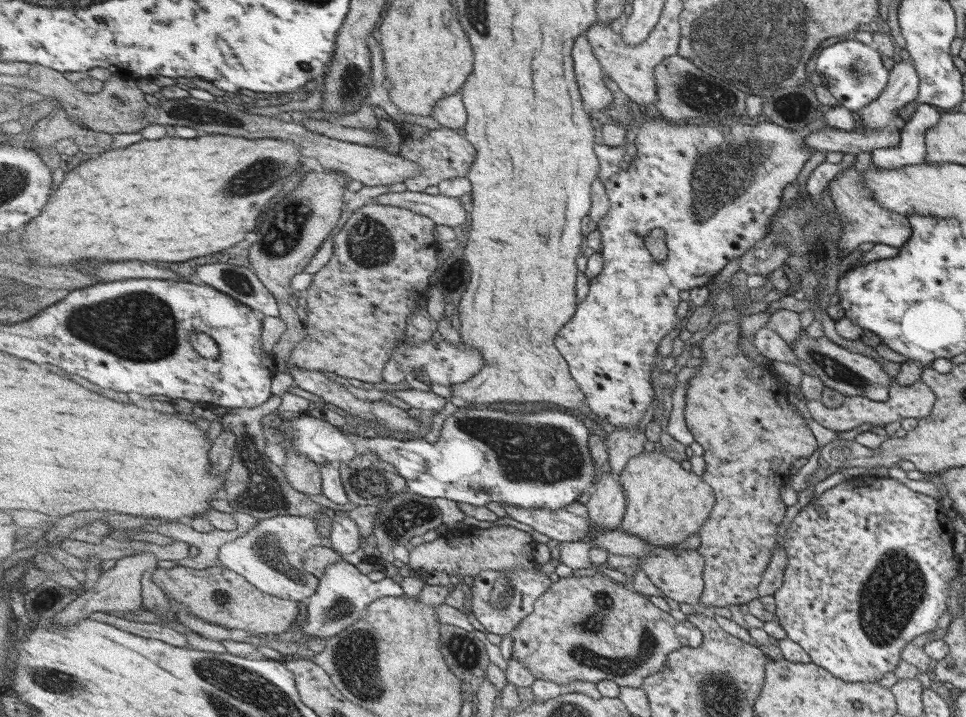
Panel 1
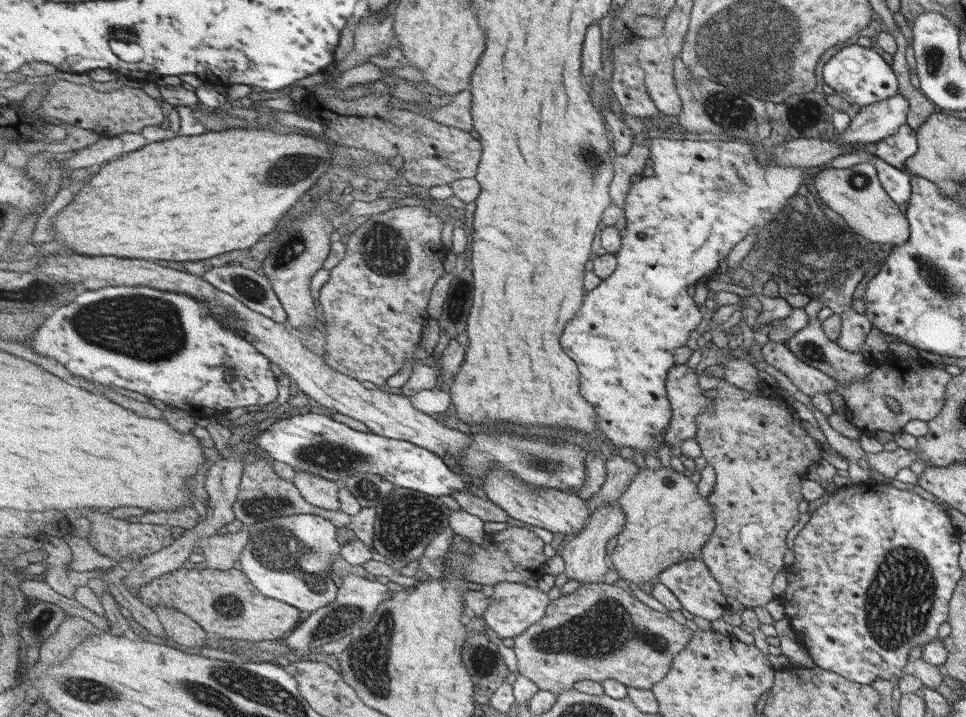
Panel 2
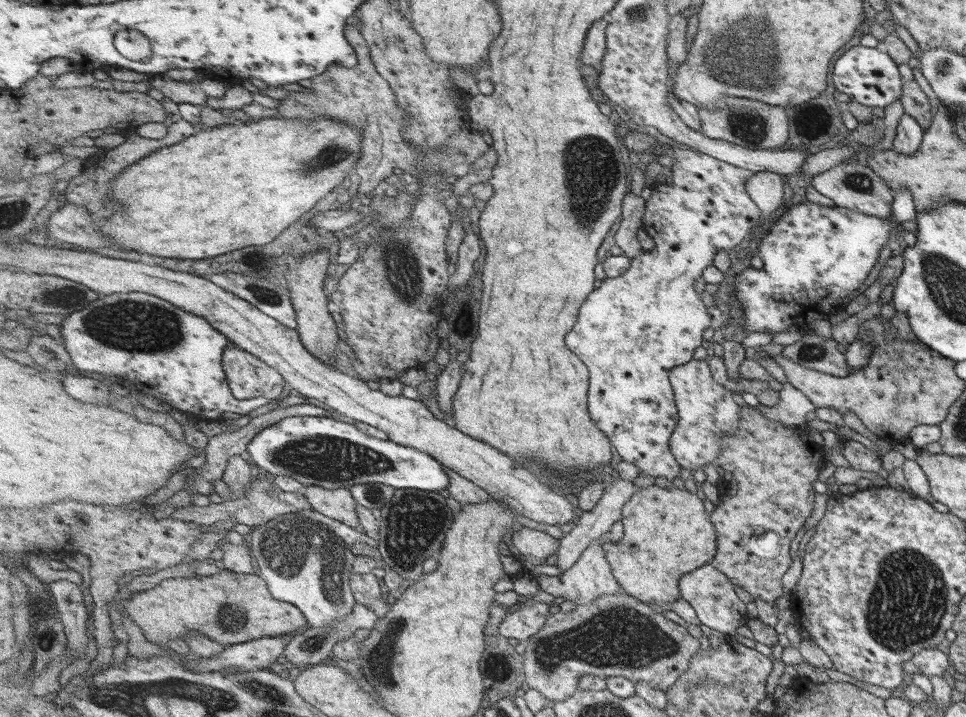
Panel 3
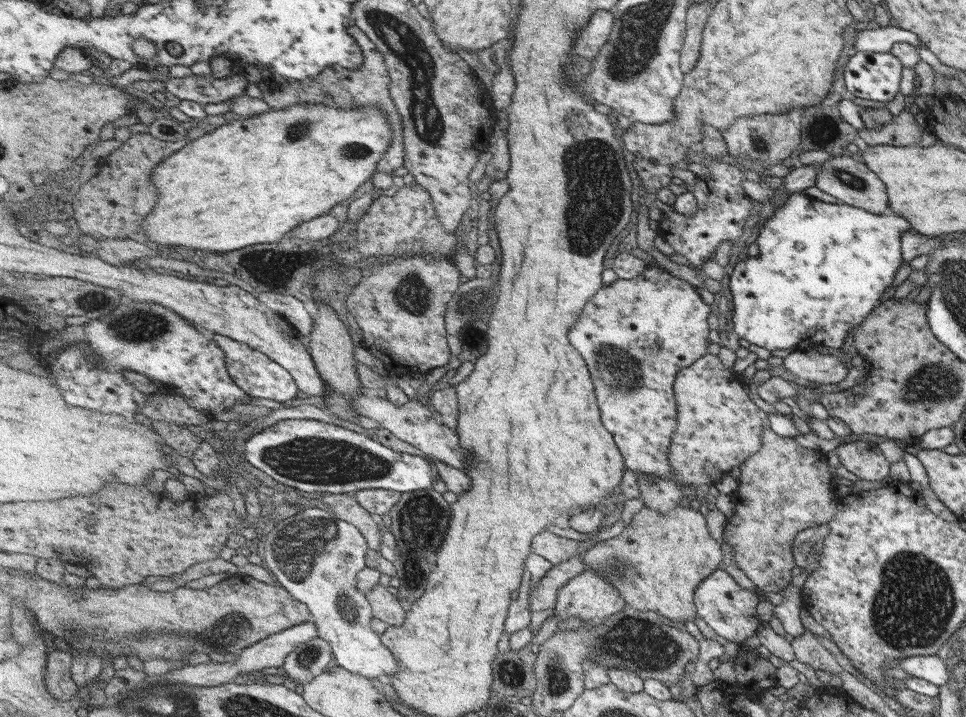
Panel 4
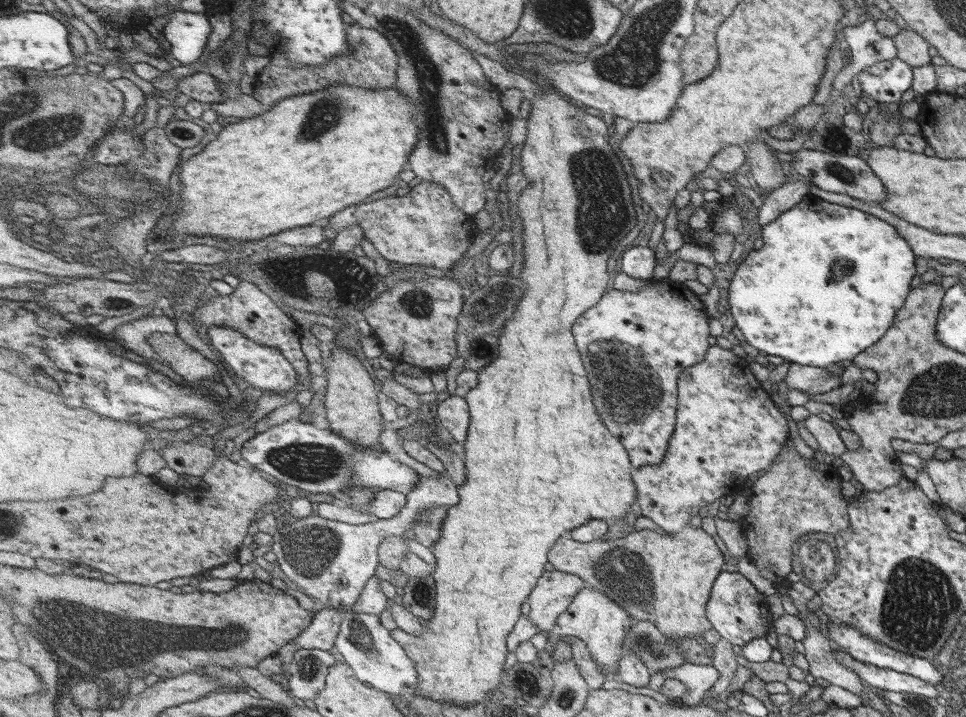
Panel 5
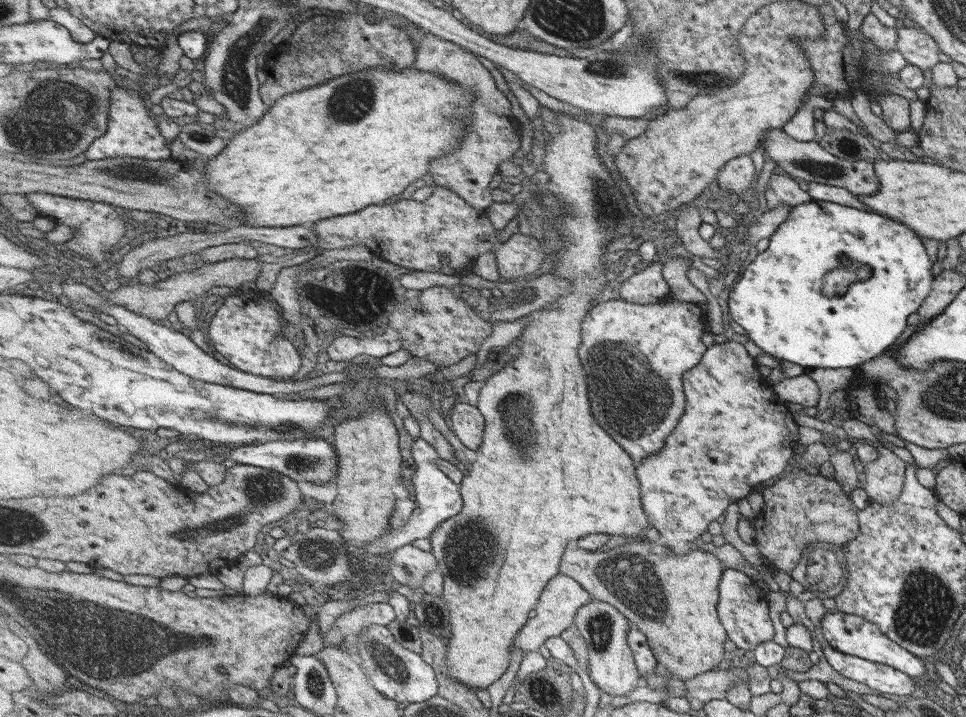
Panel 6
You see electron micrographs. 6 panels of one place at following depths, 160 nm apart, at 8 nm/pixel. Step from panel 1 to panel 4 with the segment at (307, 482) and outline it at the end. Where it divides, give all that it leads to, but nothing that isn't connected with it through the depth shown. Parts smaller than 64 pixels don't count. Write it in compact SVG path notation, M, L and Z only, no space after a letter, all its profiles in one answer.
M323 493L324 497L320 497L319 501L324 508L335 513L340 519L358 526L366 539L369 539L369 546L375 551L382 548L382 532L380 525L375 522L372 514L358 500L356 496L333 493Z

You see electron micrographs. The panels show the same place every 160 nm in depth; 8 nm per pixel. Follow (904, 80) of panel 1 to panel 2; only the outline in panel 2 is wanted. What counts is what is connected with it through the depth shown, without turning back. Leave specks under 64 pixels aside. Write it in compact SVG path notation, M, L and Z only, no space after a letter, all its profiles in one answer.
M898 92L887 97L885 100L874 102L870 105L861 107L861 110L850 118L847 129L834 135L837 143L845 145L859 145L859 143L877 143L883 138L895 134L897 128L905 124L906 114L908 113L908 102Z

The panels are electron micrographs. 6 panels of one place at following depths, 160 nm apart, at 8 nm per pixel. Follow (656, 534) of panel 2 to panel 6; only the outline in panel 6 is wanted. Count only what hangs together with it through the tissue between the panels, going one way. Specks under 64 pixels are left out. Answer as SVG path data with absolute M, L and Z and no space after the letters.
M646 538L629 541L627 545L600 550L585 550L570 545L562 560L563 574L577 579L597 601L615 606L646 637L647 643L659 656L659 662L678 680L687 681L699 673L713 671L723 660L725 631L715 614L718 600L721 561L707 551L693 548L687 554L675 554L662 542L651 543Z

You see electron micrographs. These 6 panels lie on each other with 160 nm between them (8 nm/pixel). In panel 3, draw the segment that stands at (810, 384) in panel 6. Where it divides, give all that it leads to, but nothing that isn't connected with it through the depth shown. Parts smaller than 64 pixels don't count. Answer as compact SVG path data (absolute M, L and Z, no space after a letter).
M805 332L795 343L782 347L779 353L799 366L823 374L842 377L853 373L855 369L847 367L843 353L835 345L836 342L831 337Z

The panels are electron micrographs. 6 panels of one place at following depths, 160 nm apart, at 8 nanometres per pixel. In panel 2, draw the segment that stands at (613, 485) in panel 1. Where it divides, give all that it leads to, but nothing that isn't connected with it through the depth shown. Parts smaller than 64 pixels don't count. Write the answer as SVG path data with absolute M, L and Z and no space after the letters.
M607 502L600 506L596 512L591 513L586 527L573 541L565 543L562 558L565 562L565 574L571 580L579 581L580 585L603 583L603 578L611 569L609 556L607 555L607 542L618 536L626 523L625 513L619 503Z

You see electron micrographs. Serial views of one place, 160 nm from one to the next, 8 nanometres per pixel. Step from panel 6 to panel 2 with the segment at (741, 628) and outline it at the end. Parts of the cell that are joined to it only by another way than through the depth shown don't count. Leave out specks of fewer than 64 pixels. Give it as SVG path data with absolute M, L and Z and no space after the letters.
M699 557L667 565L666 569L662 570L660 576L658 576L657 582L661 582L663 586L666 586L688 613L703 620L717 620L727 608L730 608L727 600L725 600L725 594L722 593L720 584L713 578L707 564L701 561Z

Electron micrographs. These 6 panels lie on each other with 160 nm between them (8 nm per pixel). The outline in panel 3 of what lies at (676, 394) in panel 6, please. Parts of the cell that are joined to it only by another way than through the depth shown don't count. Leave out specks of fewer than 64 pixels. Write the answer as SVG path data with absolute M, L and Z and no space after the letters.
M693 149L687 150L671 150L669 156L673 156L673 164L670 168L671 178L669 177L666 184L654 184L650 186L651 196L649 200L644 202L645 217L643 218L642 228L654 241L655 249L642 251L641 255L631 260L631 268L625 274L618 278L607 278L601 283L597 290L593 291L588 300L581 307L581 322L577 322L577 330L573 330L573 334L569 334L567 342L569 348L589 366L591 374L591 390L589 390L589 408L591 408L592 418L595 418L597 426L605 431L605 434L612 440L613 446L618 454L627 462L634 464L645 475L670 480L679 477L679 463L673 458L668 447L669 435L672 433L674 426L677 424L677 410L674 406L673 391L669 388L668 374L669 370L675 366L685 364L691 361L693 350L699 346L701 342L701 334L703 330L709 327L709 314L705 312L705 306L699 302L699 296L693 292L691 282L701 275L701 270L705 266L711 266L713 256L717 250L728 251L735 244L739 244L743 240L745 234L749 234L749 230L753 228L753 224L759 220L759 208L745 194L745 182L752 175L749 171L735 170L732 165L712 158L711 155L702 154L700 151Z

